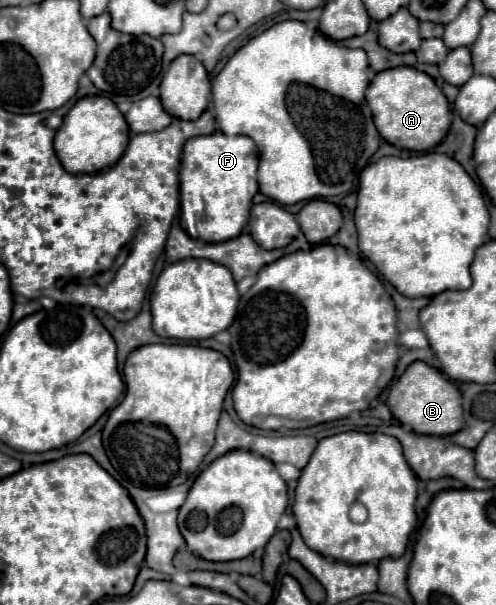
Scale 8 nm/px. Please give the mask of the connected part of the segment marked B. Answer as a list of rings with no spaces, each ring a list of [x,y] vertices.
[[[415,361],[407,367],[407,371],[391,387],[387,405],[395,419],[409,425],[419,435],[451,435],[465,425],[459,389],[447,379],[445,373],[429,367],[423,361]]]

